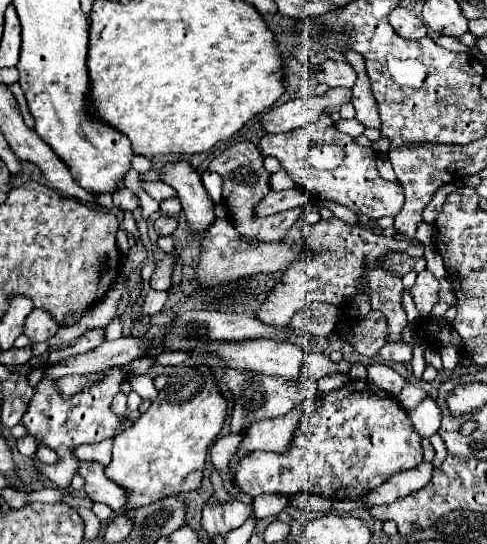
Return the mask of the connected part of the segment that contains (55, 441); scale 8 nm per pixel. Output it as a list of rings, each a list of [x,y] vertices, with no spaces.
[[[114,366],[102,374],[102,382],[98,382],[98,386],[86,386],[86,390],[82,390],[82,394],[74,394],[74,398],[62,398],[58,390],[54,390],[54,378],[42,378],[42,382],[36,386],[36,394],[30,400],[22,424],[28,428],[28,434],[32,434],[38,442],[44,442],[52,450],[56,450],[58,462],[54,466],[38,464],[38,470],[58,488],[68,488],[72,476],[76,474],[76,458],[72,456],[72,450],[78,444],[94,444],[116,438],[122,422],[128,420],[126,416],[118,416],[110,410],[112,398],[120,392],[124,380],[128,380],[128,374],[120,366]]]

